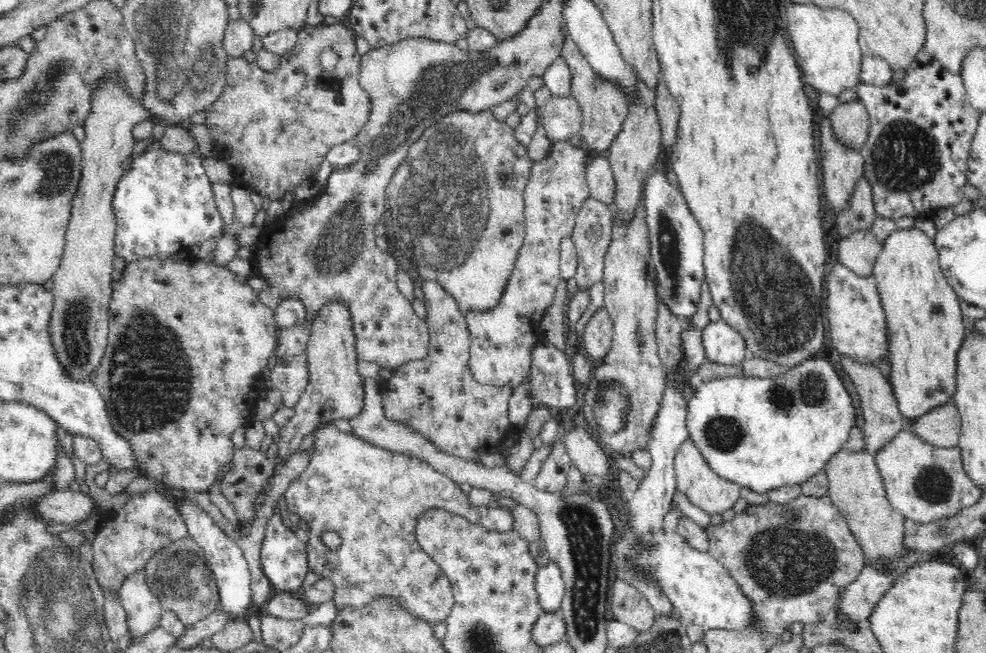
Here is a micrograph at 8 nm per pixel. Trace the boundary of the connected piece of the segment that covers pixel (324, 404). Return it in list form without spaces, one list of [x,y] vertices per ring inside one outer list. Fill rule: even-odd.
[[[328,304],[322,316],[312,326],[310,346],[308,346],[310,380],[306,391],[295,405],[295,416],[281,430],[278,440],[278,454],[286,456],[300,446],[300,441],[310,432],[336,420],[357,418],[363,410],[365,389],[363,376],[357,371],[357,354],[353,347],[353,332],[347,322],[347,312],[339,304]]]

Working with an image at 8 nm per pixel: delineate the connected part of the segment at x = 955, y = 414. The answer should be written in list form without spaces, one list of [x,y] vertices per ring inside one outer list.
[[[953,400],[923,417],[914,427],[910,427],[922,439],[941,448],[958,446],[961,432],[961,415]]]

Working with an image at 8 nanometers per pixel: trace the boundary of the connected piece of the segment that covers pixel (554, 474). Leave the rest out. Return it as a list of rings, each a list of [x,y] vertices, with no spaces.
[[[561,443],[553,447],[553,452],[544,462],[540,472],[535,476],[533,481],[535,487],[548,494],[557,494],[566,483],[566,477],[570,470],[568,457],[564,455]]]

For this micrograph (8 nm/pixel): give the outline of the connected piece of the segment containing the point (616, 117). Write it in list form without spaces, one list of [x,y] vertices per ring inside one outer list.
[[[566,38],[562,58],[571,74],[570,95],[578,101],[583,114],[580,134],[593,153],[608,151],[610,141],[615,137],[615,132],[618,132],[619,124],[627,113],[626,89],[620,81],[598,73],[570,38]]]

